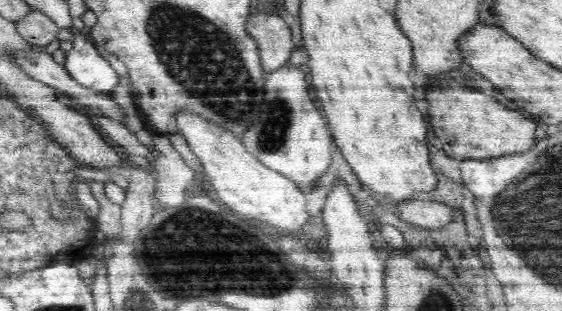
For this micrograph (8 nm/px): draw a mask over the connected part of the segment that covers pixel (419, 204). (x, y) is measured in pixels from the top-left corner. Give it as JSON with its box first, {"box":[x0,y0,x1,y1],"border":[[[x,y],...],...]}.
{"box":[396,198,453,229],"border":[[[419,198],[401,201],[396,211],[398,219],[421,228],[441,229],[453,221],[453,212],[449,210],[449,206]]]}

